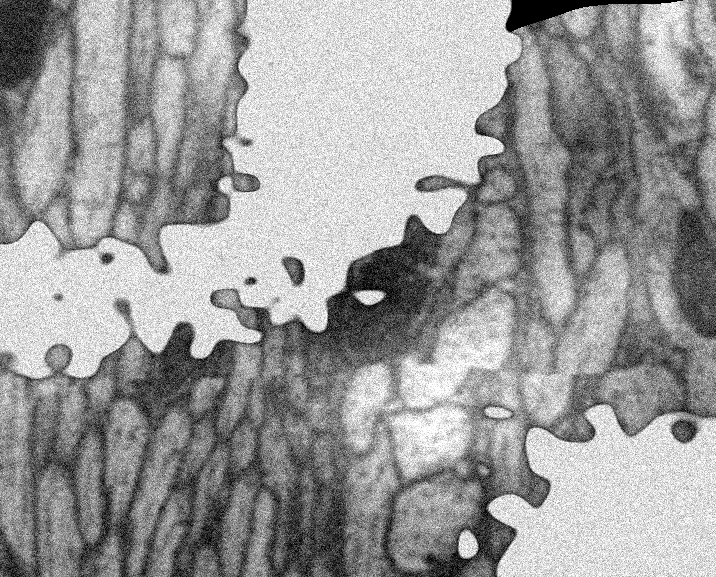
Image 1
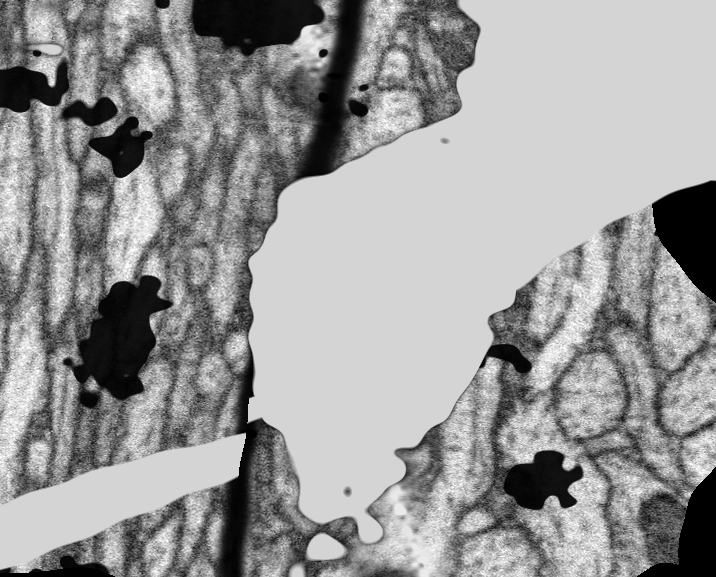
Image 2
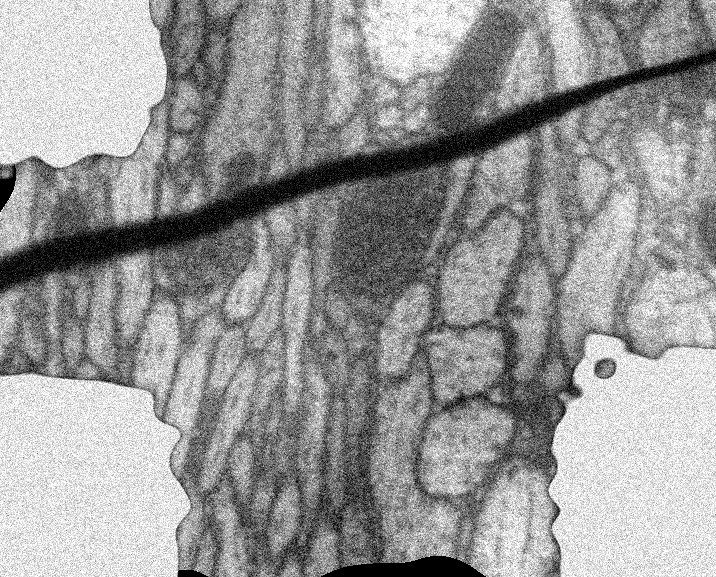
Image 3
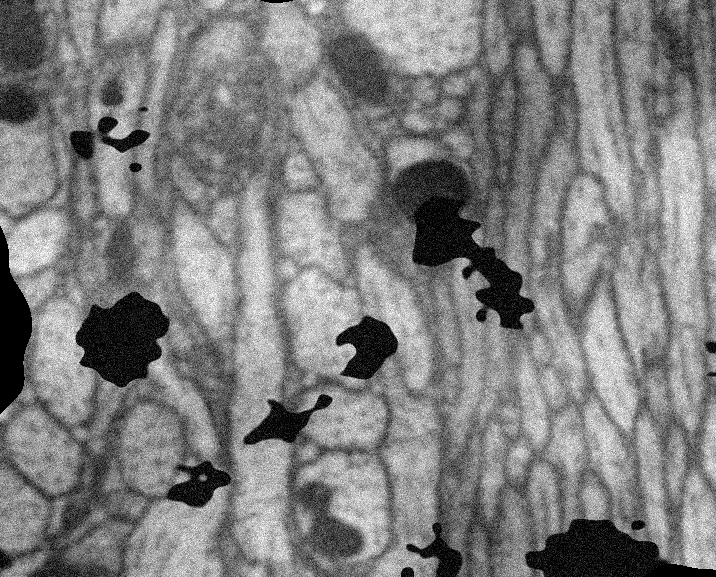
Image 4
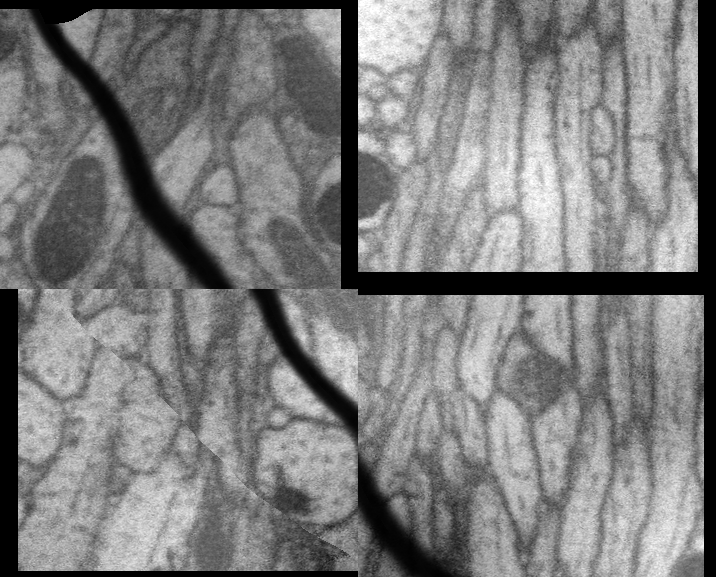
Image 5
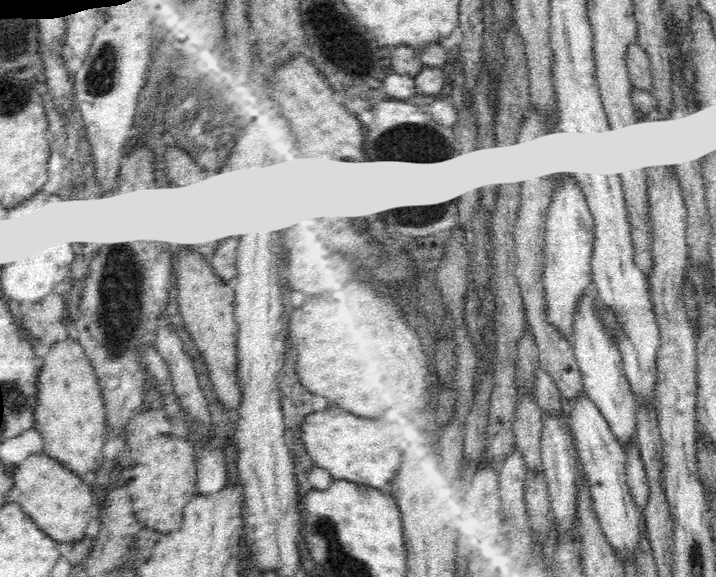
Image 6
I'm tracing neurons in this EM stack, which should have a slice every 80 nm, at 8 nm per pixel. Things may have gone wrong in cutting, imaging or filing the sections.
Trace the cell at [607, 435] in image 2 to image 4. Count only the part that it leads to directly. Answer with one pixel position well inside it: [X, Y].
[123, 503]

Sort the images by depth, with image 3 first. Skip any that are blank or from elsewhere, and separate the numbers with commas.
3, 1, 5, 6, 4, 2

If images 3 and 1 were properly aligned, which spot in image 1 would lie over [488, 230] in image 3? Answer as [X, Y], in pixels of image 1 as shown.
[472, 310]

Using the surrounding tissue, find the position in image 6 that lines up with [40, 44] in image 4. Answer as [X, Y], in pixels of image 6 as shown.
[29, 37]

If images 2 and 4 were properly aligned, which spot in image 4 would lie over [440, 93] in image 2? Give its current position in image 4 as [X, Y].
[250, 195]

